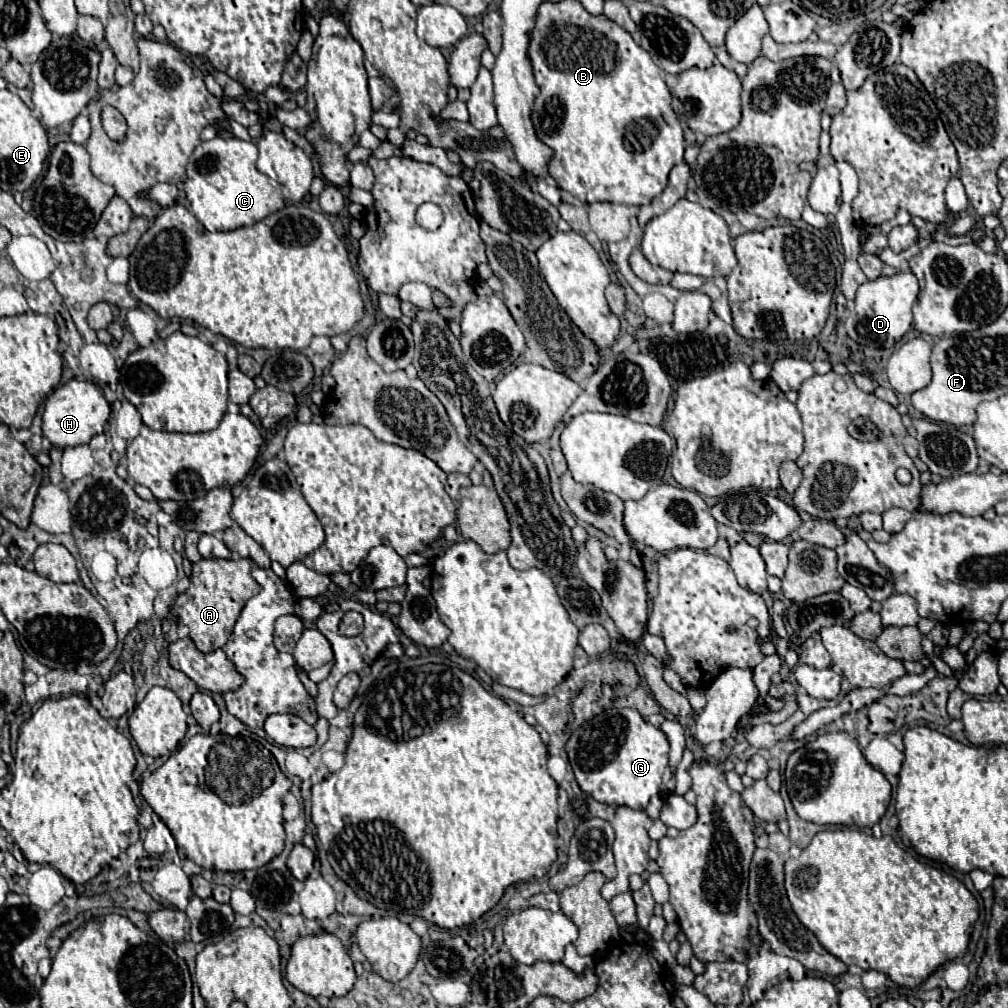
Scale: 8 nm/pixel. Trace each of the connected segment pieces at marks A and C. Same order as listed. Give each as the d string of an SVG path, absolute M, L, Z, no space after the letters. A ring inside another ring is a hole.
M201 559L193 565L191 585L185 593L177 595L171 605L171 615L177 623L189 627L189 637L199 651L209 653L227 643L245 601L257 593L257 581L253 581L251 569L251 559Z
M215 137L211 141L201 141L195 147L187 163L185 195L191 203L191 211L207 231L235 231L249 227L285 207L281 185L269 181L255 163L257 145L253 141Z

